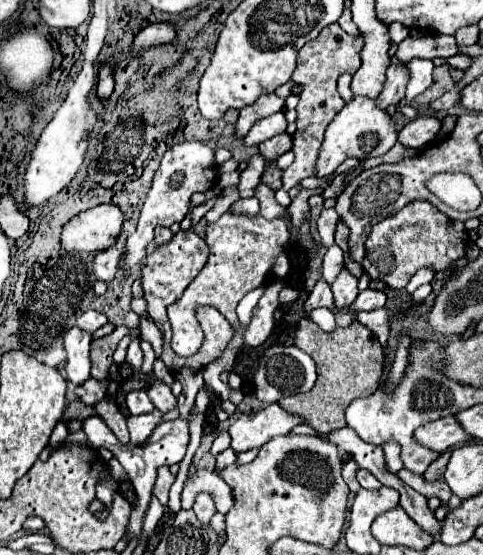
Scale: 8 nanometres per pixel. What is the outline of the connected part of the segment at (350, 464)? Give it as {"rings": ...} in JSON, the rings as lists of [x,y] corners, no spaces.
{"rings":[[[353,459],[345,461],[345,463],[343,463],[343,479],[345,479],[345,483],[349,485],[349,489],[351,489],[353,493],[357,493],[357,491],[361,489],[361,485],[359,485],[357,479],[355,479],[355,473],[357,473],[357,463],[355,463]]]}

